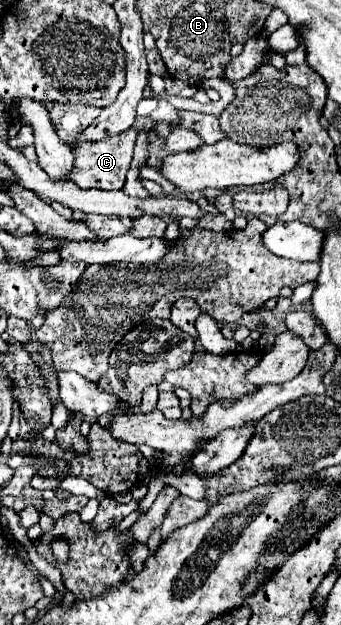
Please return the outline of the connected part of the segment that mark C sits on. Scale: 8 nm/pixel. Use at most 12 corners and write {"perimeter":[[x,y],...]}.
{"perimeter":[[137,128],[79,142],[71,172],[79,188],[121,190]]}

